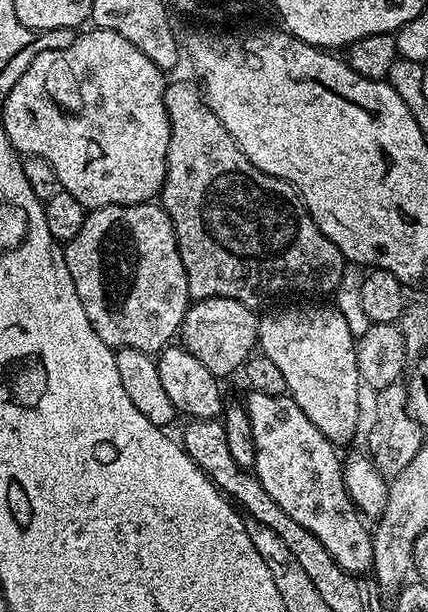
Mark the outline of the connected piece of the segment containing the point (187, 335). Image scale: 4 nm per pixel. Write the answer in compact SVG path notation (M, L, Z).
M211 297L201 301L193 300L188 306L184 321L180 325L178 334L184 349L194 355L194 359L200 360L216 377L227 379L232 372L239 370L249 357L253 356L260 339L260 323L257 314L252 314L249 306L243 305L241 301L226 299L225 297Z

